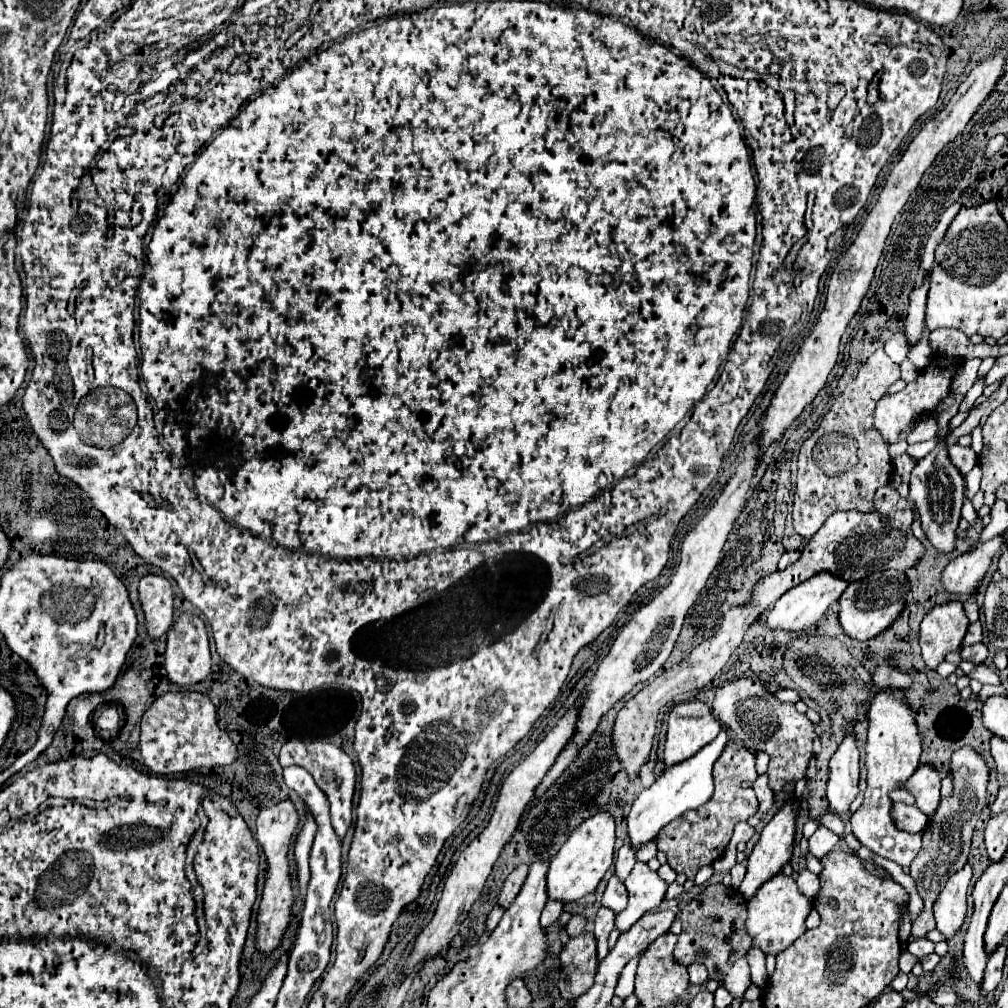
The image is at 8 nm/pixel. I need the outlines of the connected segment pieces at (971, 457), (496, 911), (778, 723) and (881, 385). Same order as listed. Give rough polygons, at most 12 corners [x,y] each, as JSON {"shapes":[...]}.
{"shapes":[[[955,444],[949,460],[965,476],[975,466],[975,452]],[[499,905],[489,913],[486,927],[489,932],[496,928],[505,910]],[[757,678],[717,690],[713,714],[771,756],[779,792],[805,776],[815,724]],[[879,348],[799,452],[793,526],[869,512],[893,466],[873,406],[899,364]]]}

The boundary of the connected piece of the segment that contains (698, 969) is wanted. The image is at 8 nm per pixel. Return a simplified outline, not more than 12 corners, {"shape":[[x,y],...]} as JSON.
{"shape":[[691,964],[691,984],[705,984],[707,970],[701,964]]}

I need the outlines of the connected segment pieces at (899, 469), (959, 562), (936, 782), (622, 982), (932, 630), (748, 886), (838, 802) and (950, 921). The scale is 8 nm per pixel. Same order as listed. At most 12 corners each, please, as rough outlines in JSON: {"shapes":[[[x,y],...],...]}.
{"shapes":[[[907,452],[893,460],[895,474],[905,482],[915,468],[917,458]],[[1007,534],[977,544],[943,570],[949,594],[973,594]],[[933,766],[905,782],[923,814],[935,814],[941,802],[941,776]],[[641,954],[631,959],[619,976],[617,994],[625,998],[633,992],[633,978]],[[959,600],[923,618],[921,656],[935,670],[961,650],[969,618]],[[789,800],[763,828],[739,890],[755,890],[789,862],[799,810]],[[853,730],[829,762],[827,800],[837,816],[859,794]],[[971,866],[955,872],[933,911],[947,940],[965,920]]]}

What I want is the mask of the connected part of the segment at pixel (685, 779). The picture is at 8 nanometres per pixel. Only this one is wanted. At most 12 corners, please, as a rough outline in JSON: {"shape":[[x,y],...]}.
{"shape":[[723,728],[693,758],[637,796],[627,816],[635,850],[713,796]]}

